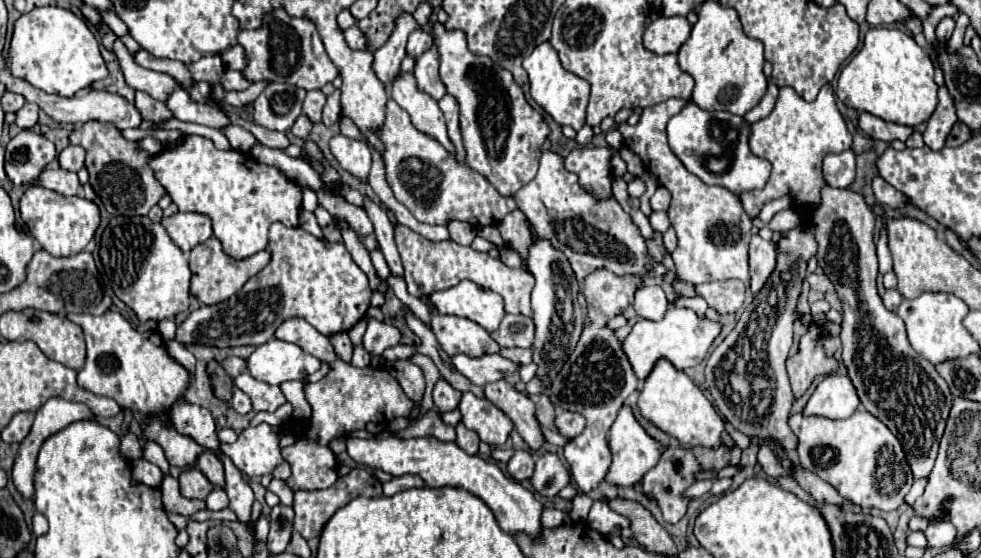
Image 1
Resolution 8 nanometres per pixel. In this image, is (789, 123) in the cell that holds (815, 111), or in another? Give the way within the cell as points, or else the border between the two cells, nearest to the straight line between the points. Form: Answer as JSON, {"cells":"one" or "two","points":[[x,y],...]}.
{"cells":"one","points":[[803,116]]}

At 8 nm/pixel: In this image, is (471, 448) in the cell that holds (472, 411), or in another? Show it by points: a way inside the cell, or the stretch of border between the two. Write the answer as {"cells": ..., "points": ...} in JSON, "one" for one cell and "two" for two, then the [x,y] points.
{"cells":"two","points":[[462,422],[465,424],[465,427],[467,427],[467,429],[475,431],[475,433],[479,436],[480,442]]}

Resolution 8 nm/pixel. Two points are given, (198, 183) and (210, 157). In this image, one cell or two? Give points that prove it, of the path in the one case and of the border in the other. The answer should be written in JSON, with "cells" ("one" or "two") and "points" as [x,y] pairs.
{"cells":"one","points":[[203,170]]}

